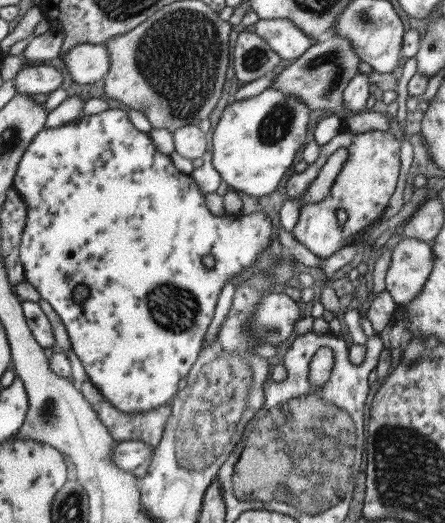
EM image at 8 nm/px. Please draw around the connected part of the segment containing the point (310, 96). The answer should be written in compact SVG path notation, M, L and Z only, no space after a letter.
M330 34L283 68L283 72L273 80L273 84L269 87L281 89L283 93L293 93L304 104L307 104L311 111L326 110L327 115L337 116L344 121L351 114L343 107L343 91L349 84L349 80L359 72L360 62L362 60L359 59L357 51L353 49L347 37Z

